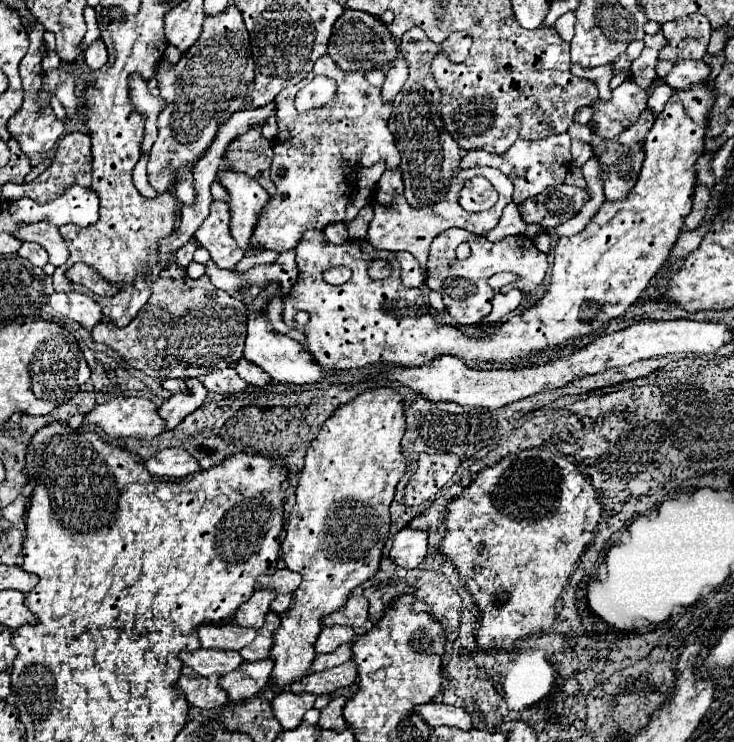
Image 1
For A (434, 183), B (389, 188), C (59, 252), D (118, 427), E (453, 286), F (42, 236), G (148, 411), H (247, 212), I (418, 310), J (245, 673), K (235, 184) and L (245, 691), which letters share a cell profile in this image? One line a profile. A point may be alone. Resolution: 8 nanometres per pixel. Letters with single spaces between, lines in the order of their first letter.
A
B
C F
D G
E
H K
I
J L

